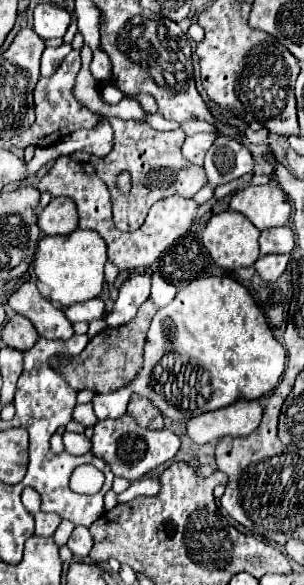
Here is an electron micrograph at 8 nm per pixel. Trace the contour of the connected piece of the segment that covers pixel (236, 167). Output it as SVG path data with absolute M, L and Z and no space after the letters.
M219 136L205 156L207 184L193 196L197 204L205 204L217 186L241 178L253 170L253 154L247 146L229 136Z

